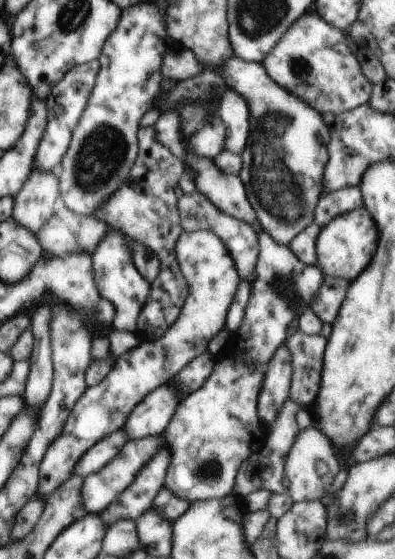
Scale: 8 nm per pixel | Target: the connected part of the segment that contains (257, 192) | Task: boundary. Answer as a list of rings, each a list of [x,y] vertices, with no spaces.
[[[231,55],[231,57],[225,61],[225,65],[221,65],[221,67],[223,67],[223,79],[225,79],[225,83],[227,83],[230,90],[235,91],[245,99],[251,113],[250,139],[247,141],[247,147],[245,147],[245,150],[241,153],[242,169],[238,174],[245,185],[247,200],[251,203],[251,207],[253,207],[253,211],[255,211],[255,215],[257,215],[257,219],[259,219],[261,229],[264,230],[265,233],[277,243],[277,245],[288,245],[297,233],[301,233],[307,225],[314,224],[313,215],[315,215],[315,207],[318,205],[319,197],[322,195],[321,191],[323,191],[323,169],[325,169],[327,159],[329,159],[329,153],[327,153],[327,148],[325,147],[327,141],[329,141],[328,120],[324,120],[321,117],[321,114],[309,107],[305,101],[299,101],[297,97],[291,95],[291,93],[287,93],[282,86],[275,84],[275,81],[267,75],[261,63],[256,63],[255,61],[243,61],[243,59],[239,59],[237,55]]]

